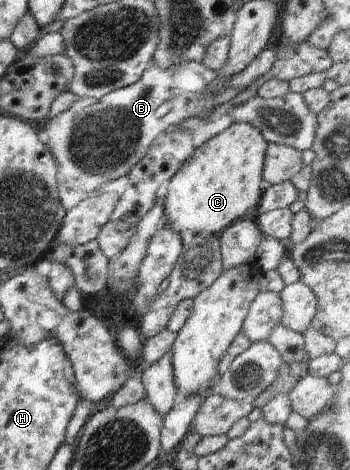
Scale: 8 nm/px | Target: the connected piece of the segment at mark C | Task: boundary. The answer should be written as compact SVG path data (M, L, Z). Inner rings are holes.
M234 123L195 148L162 193L167 225L178 234L189 230L195 235L219 235L246 212L257 208L263 195L260 182L268 145L257 128Z

